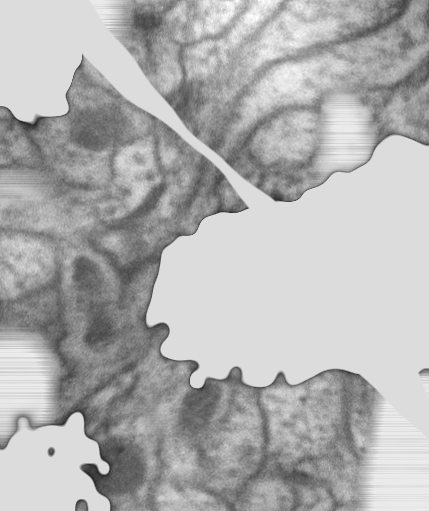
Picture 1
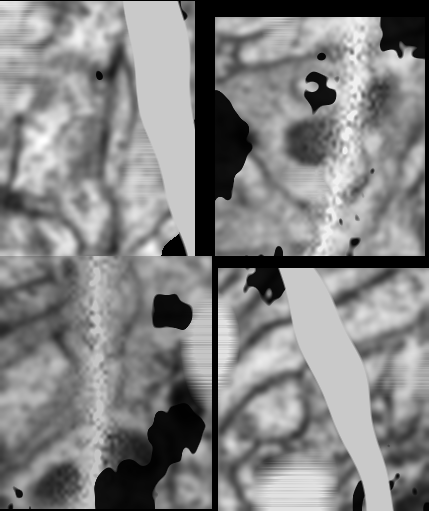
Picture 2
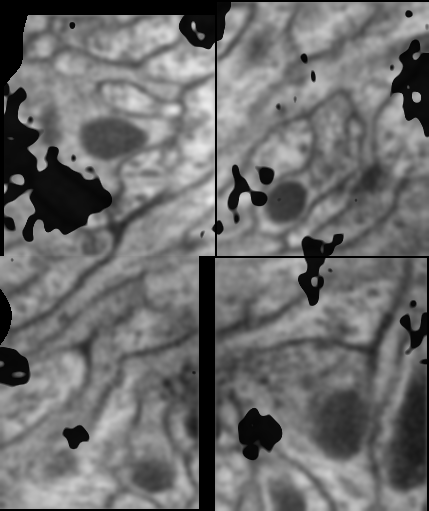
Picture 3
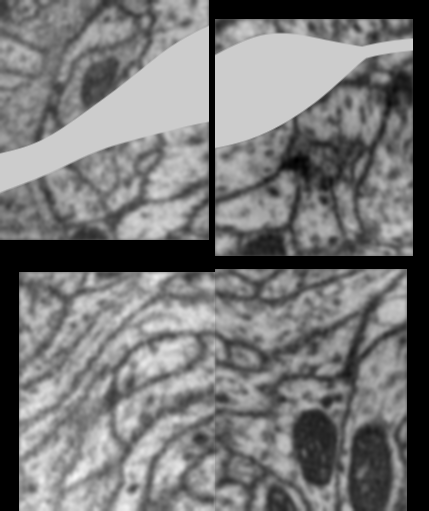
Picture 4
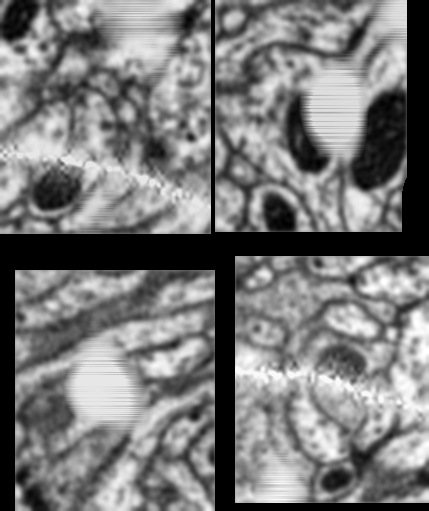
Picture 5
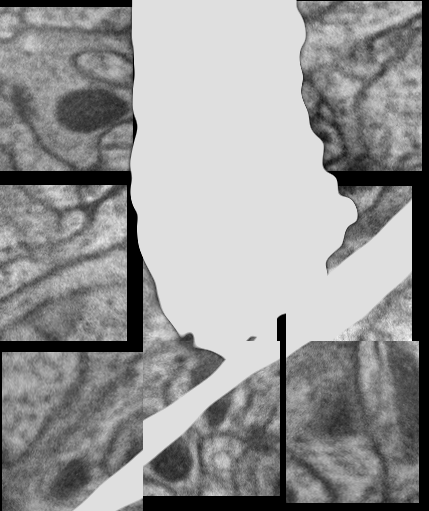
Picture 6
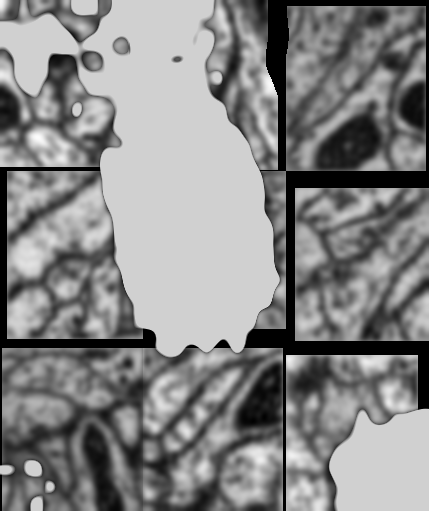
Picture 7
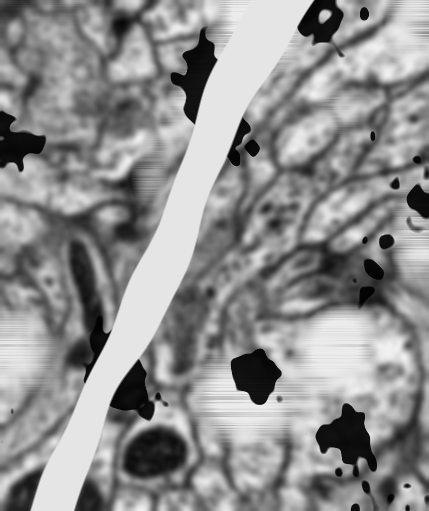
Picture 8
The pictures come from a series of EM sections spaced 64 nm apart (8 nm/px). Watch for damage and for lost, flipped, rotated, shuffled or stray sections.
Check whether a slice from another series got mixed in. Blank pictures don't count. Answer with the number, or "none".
none

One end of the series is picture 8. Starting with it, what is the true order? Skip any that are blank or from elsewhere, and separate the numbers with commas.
8, 7, 1, 2, 6, 3, 5, 4

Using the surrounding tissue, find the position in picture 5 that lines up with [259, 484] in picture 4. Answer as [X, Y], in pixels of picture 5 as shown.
[249, 186]

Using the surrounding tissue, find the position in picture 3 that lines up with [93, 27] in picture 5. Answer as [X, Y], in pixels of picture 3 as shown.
[333, 49]

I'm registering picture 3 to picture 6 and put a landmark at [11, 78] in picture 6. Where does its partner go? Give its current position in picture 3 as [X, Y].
[42, 99]

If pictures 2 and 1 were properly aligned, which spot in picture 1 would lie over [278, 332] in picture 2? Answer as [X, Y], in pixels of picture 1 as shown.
[285, 69]

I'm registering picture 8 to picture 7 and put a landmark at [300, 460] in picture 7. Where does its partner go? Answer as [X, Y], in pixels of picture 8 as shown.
[0, 73]

